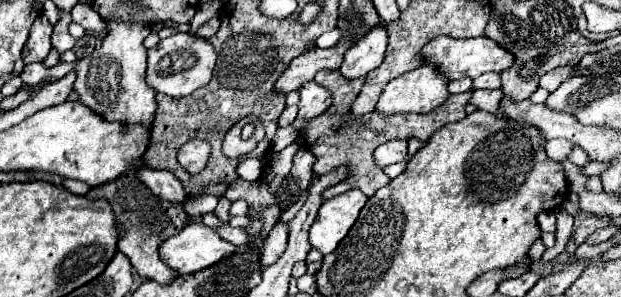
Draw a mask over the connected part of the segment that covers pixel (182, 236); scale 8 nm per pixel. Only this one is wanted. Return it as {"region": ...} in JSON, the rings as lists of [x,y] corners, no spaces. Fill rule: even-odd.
{"region":[[[202,222],[188,224],[180,234],[166,240],[160,248],[162,260],[180,274],[194,274],[222,258],[232,256],[236,246],[222,240],[220,234]]]}

